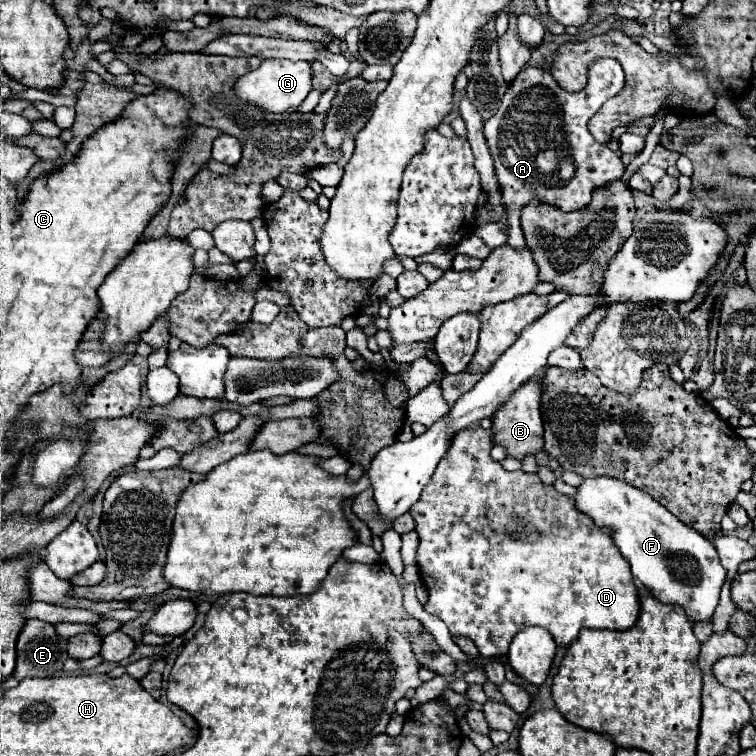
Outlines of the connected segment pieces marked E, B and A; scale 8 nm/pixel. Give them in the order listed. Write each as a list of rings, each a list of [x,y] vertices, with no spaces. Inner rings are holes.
[[[28,620],[16,644],[14,678],[48,678],[62,670],[68,660],[68,640],[56,634],[56,628],[42,620]]]
[[[530,380],[496,414],[492,414],[492,434],[494,434],[494,444],[502,446],[510,458],[524,460],[528,454],[538,454],[544,448],[544,426],[542,426],[542,416],[540,416],[540,398],[542,398],[542,384],[538,380]]]
[[[612,58],[602,60],[596,60],[594,66],[590,66],[588,86],[580,92],[562,90],[552,74],[546,74],[540,68],[522,70],[502,96],[498,112],[484,124],[484,136],[494,158],[502,202],[508,210],[508,244],[518,250],[526,246],[520,226],[520,212],[528,202],[538,200],[564,212],[580,210],[588,206],[594,190],[620,180],[624,174],[620,156],[606,144],[596,142],[588,132],[588,120],[624,86],[622,66]],[[548,96],[552,106],[548,106]],[[546,116],[552,118],[552,128],[546,128]]]

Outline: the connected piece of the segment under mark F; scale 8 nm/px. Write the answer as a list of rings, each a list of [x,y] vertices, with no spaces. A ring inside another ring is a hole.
[[[586,478],[578,486],[576,508],[588,514],[596,526],[612,528],[614,544],[632,566],[634,580],[656,600],[678,604],[692,622],[710,622],[720,602],[720,590],[728,580],[718,550],[694,528],[682,524],[660,502],[642,490],[614,478]]]

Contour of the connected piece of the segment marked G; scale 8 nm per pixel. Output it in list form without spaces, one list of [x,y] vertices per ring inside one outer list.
[[[264,60],[256,70],[236,80],[234,86],[238,98],[252,102],[268,112],[286,112],[298,108],[308,92],[312,90],[312,68],[308,62],[290,62],[290,60]]]

